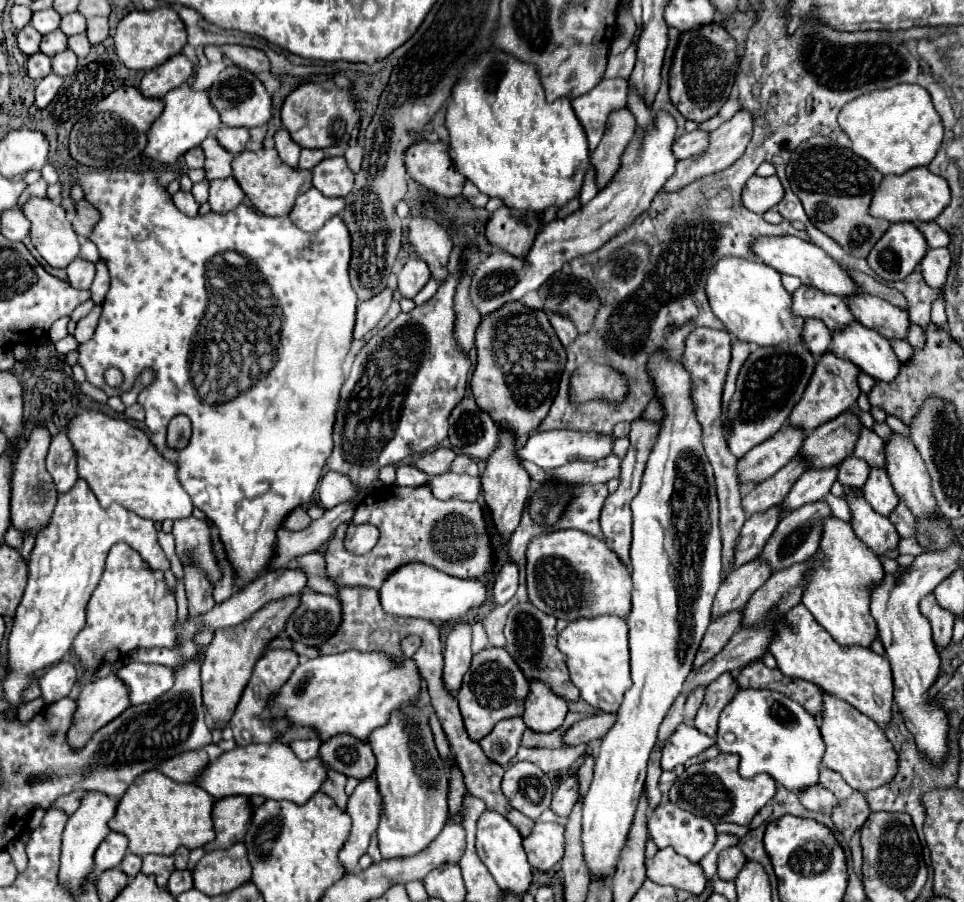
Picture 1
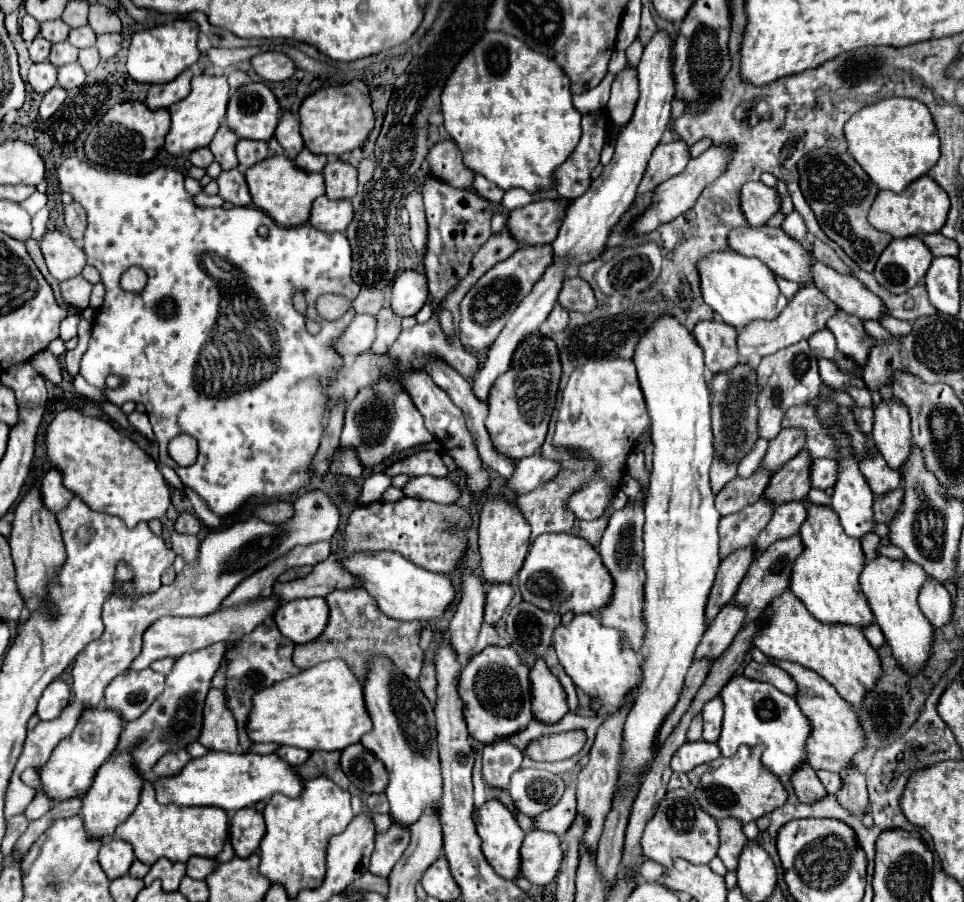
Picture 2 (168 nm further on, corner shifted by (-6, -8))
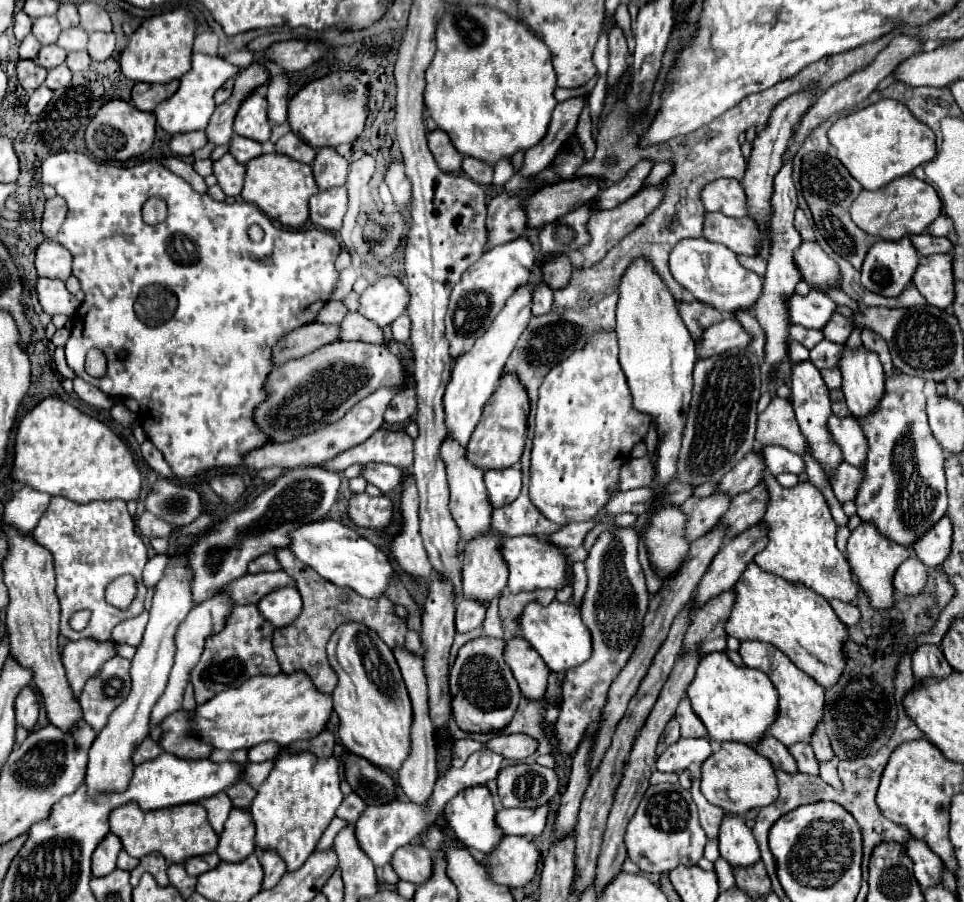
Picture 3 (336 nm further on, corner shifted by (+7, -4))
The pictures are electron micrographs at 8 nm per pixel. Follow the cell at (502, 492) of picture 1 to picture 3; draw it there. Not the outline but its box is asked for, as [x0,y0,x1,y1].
[461,532,507,604]

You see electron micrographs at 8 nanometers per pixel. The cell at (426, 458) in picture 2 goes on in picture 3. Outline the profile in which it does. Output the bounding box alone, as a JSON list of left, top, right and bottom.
[325,428,413,470]

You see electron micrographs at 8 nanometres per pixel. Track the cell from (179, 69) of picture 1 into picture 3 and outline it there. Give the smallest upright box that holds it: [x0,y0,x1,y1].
[131,80,179,112]

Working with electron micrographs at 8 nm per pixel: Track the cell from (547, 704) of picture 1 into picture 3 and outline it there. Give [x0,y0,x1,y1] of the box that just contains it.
[505,636,551,700]

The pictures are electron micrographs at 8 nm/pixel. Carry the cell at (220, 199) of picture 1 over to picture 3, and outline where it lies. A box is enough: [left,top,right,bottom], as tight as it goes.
[213,154,245,196]

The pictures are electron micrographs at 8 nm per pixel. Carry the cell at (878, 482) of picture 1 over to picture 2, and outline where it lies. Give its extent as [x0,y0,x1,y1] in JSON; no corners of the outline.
[860,454,902,496]

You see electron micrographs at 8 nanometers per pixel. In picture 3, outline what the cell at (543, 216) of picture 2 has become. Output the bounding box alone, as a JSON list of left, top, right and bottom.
[525,176,607,228]

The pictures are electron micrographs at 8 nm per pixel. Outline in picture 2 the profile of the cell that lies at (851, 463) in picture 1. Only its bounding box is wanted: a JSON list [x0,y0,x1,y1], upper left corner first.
[812,460,840,490]

